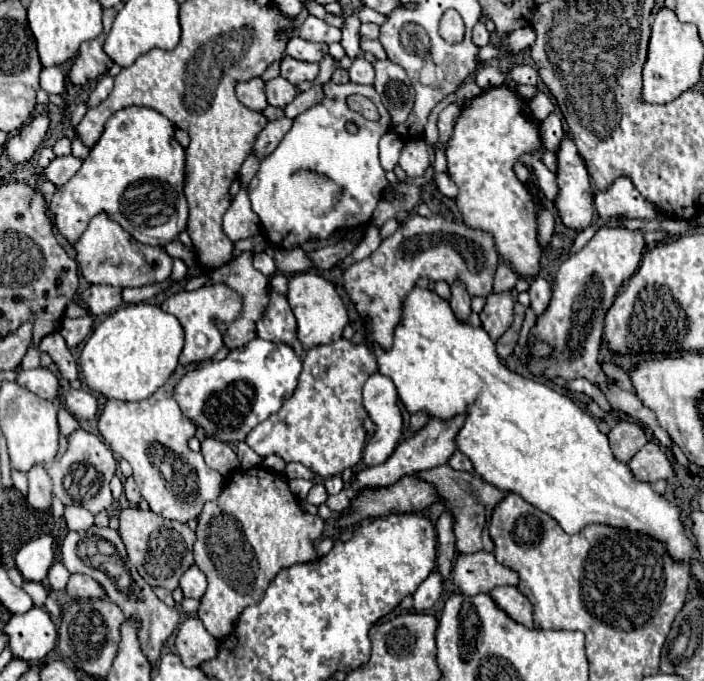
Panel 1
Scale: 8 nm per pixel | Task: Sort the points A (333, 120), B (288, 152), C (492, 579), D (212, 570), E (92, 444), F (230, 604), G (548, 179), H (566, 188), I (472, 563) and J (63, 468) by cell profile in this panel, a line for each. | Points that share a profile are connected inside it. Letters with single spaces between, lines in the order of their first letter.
A B
C I
D F
E J
G
H

